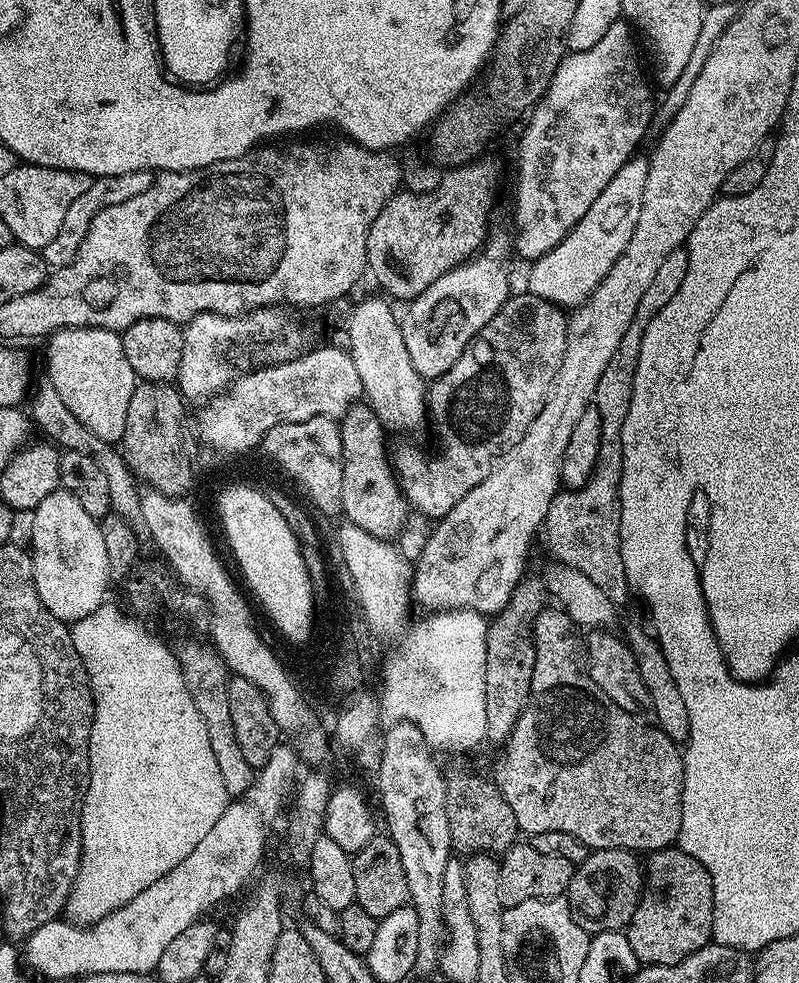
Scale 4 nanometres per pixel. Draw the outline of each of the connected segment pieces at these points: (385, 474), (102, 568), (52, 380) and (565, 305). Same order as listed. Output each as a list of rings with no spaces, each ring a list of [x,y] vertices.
[[[357,402],[339,421],[342,438],[342,512],[347,523],[391,541],[404,528],[410,505],[400,490],[400,482],[392,471],[389,449],[384,449],[386,429],[367,403]]]
[[[63,490],[51,492],[31,513],[32,516],[32,577],[38,590],[40,605],[54,618],[65,622],[84,620],[93,615],[101,604],[105,603],[108,592],[108,580],[113,579],[110,570],[110,558],[106,558],[106,541],[102,539],[97,517],[86,514],[74,494]]]
[[[58,328],[47,337],[48,343],[48,376],[47,383],[58,390],[66,410],[82,422],[89,434],[102,438],[107,444],[123,441],[126,430],[126,410],[130,410],[130,394],[134,394],[138,377],[122,350],[122,335],[111,328]]]
[[[633,155],[615,172],[602,194],[594,198],[586,214],[577,220],[561,244],[531,261],[527,288],[531,295],[540,296],[561,310],[575,310],[586,302],[598,282],[610,274],[610,266],[618,262],[622,250],[626,250],[630,238],[634,238],[634,226],[638,226],[649,161],[647,155],[640,155]]]

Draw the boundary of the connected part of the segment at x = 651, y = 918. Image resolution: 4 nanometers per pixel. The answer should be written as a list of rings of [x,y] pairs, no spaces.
[[[669,846],[661,848],[649,855],[646,860],[646,891],[639,901],[639,907],[634,910],[633,918],[626,927],[626,935],[634,954],[640,959],[641,965],[649,964],[676,964],[679,960],[685,960],[690,954],[694,954],[699,948],[706,947],[712,940],[712,911],[714,910],[714,890],[712,889],[712,879],[710,874],[695,860],[693,856],[688,856],[680,851],[679,847]]]

